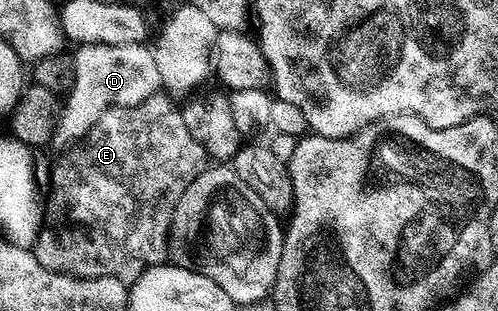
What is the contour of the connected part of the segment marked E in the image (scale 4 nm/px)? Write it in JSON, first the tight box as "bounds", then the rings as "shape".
{"bounds":[32,90,208,282],"shape":[[[159,90],[153,92],[148,98],[144,98],[144,102],[136,106],[104,110],[104,114],[100,114],[100,118],[96,118],[94,125],[82,135],[82,139],[75,140],[63,151],[66,153],[55,162],[54,169],[50,172],[50,197],[45,197],[42,228],[38,231],[38,237],[32,249],[40,266],[65,276],[79,276],[80,278],[111,276],[132,282],[145,268],[161,264],[167,259],[170,222],[176,202],[180,202],[180,194],[184,194],[184,190],[188,190],[190,183],[208,167],[208,157],[204,146],[200,146],[200,142],[196,142],[192,134],[188,134],[188,126],[184,126],[181,111],[178,106],[174,106],[173,102],[175,103],[165,91]]]}

